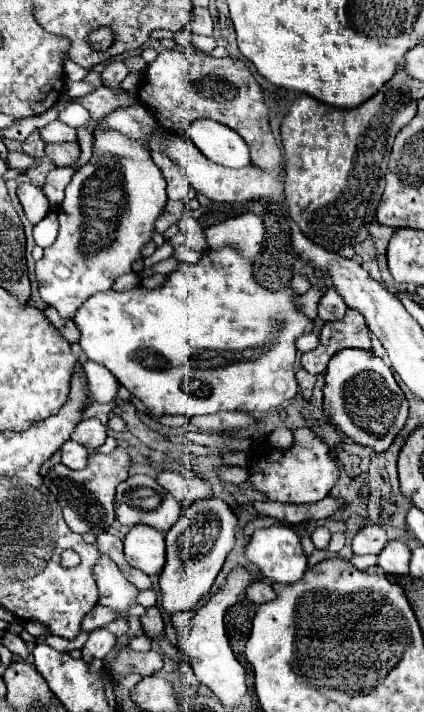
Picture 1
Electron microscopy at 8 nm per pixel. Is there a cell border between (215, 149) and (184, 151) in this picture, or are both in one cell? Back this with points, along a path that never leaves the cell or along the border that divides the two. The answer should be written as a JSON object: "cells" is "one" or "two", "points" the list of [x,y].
{"cells":"two","points":[[192,141],[196,148],[214,164],[233,169],[245,168],[251,165]]}

